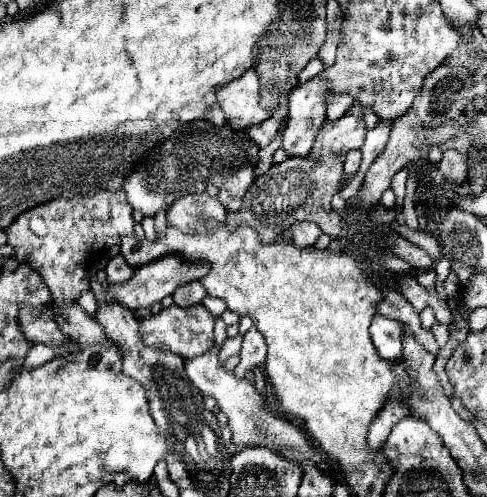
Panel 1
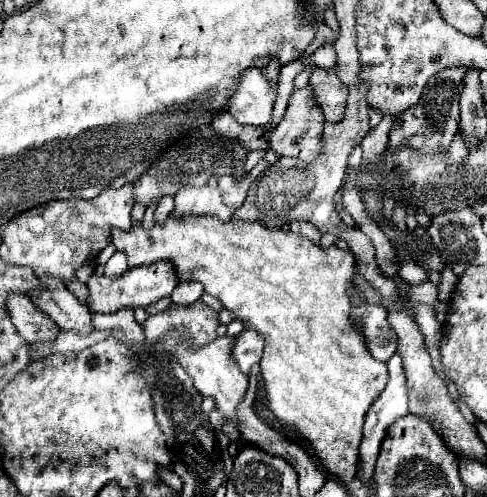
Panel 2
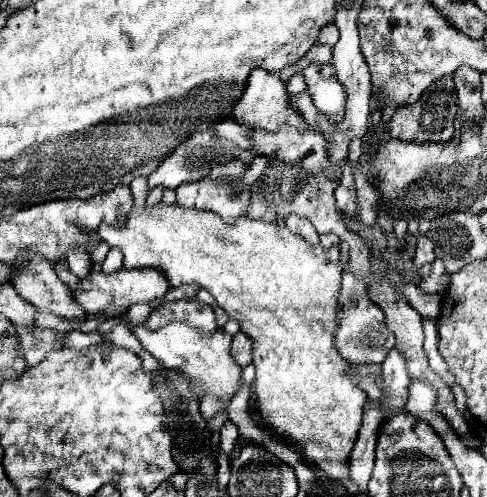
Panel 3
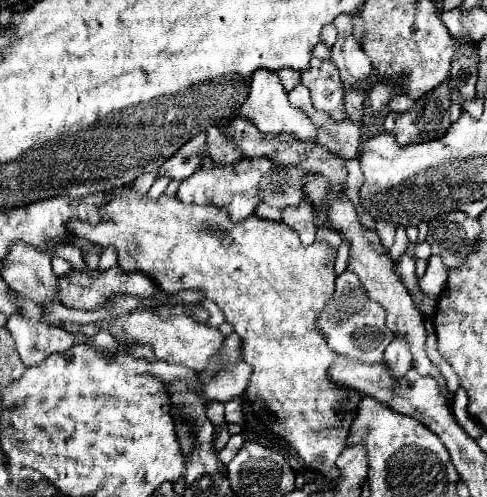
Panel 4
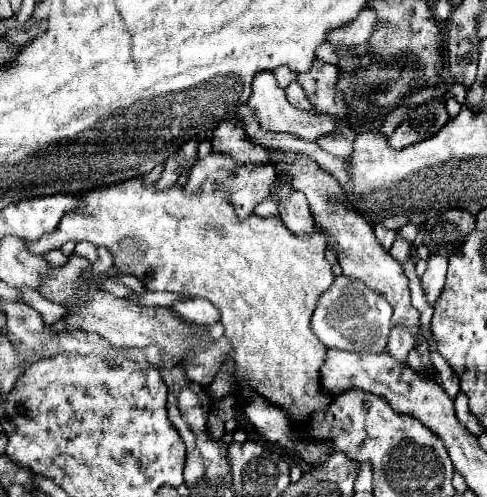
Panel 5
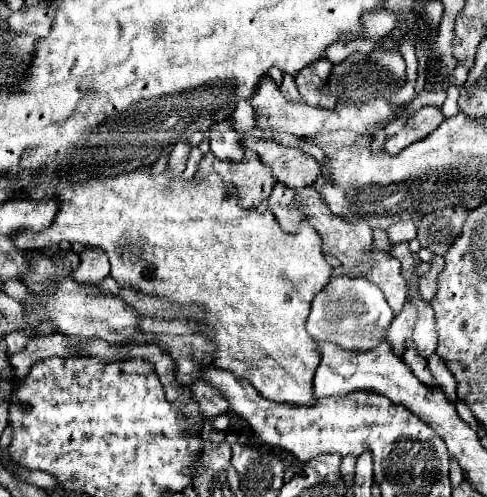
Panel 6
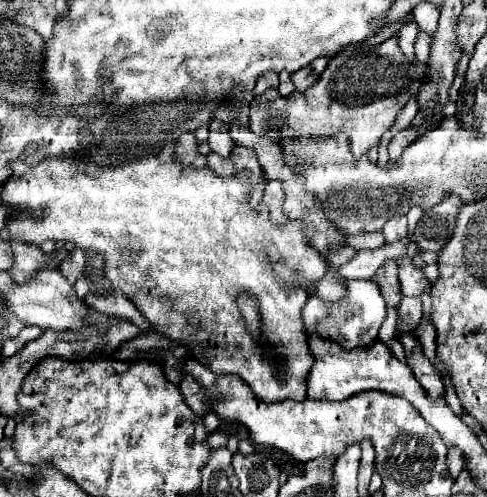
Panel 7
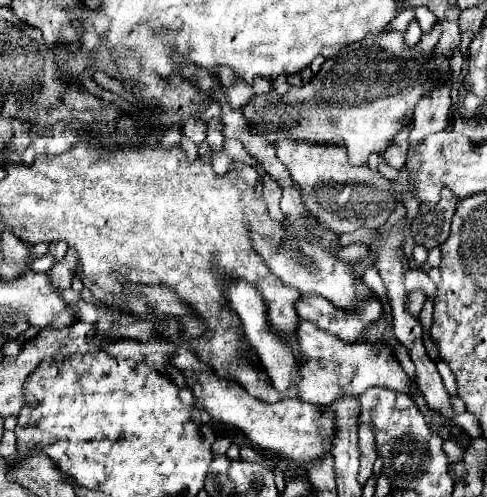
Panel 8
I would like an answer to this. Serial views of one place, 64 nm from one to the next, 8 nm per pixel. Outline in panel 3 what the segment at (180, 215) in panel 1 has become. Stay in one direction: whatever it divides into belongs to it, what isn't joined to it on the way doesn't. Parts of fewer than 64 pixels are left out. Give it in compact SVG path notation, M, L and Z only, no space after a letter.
M256 156L250 164L246 164L244 168L244 174L240 178L230 178L230 176L224 176L220 180L212 180L210 176L204 176L202 180L198 182L186 182L186 184L180 184L176 188L176 202L180 206L186 206L186 208L200 208L200 210L212 210L216 214L222 216L224 222L228 224L234 224L240 216L246 214L248 206L252 204L252 186L254 182L260 178L260 174L266 170L268 166L268 158L266 156Z

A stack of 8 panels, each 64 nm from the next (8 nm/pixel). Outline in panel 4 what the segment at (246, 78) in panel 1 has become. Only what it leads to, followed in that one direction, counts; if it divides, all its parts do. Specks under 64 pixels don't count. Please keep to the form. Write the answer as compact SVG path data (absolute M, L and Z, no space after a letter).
M260 70L252 74L250 92L246 102L240 106L240 116L248 118L262 134L294 134L298 140L316 140L318 134L316 124L302 110L290 106L286 90L282 88L276 72L270 70Z

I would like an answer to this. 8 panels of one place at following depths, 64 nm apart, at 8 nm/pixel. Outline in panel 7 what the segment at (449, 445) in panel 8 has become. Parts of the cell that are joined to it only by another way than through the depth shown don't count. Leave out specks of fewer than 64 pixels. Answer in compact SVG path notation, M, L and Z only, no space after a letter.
M455 447L449 448L447 454L447 465L450 476L452 476L454 480L459 476L464 464L465 461L462 452Z

